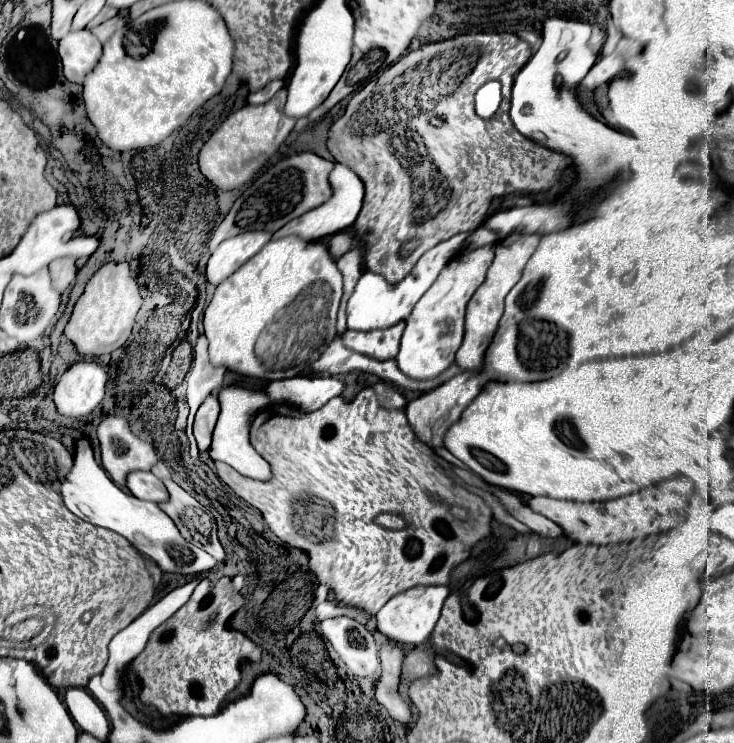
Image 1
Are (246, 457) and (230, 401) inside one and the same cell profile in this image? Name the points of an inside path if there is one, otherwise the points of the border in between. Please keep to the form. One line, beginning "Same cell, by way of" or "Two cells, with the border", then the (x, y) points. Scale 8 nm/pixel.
Same cell, by way of (227, 432)

